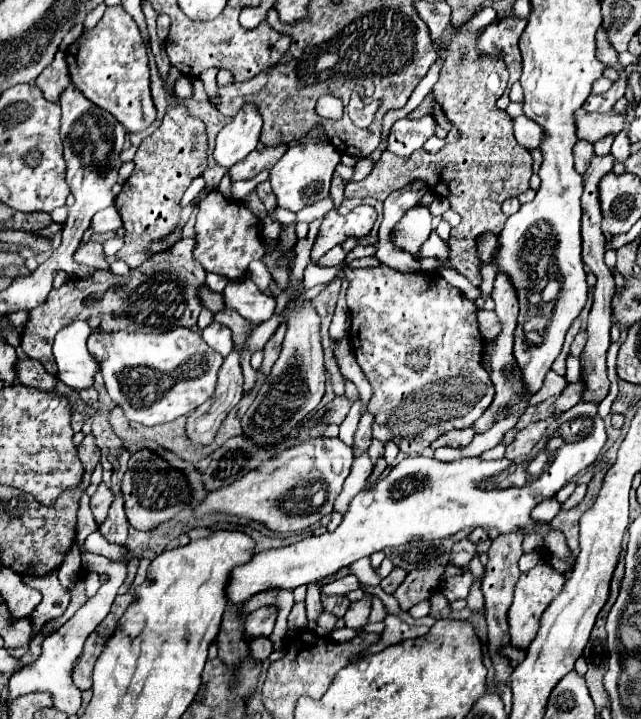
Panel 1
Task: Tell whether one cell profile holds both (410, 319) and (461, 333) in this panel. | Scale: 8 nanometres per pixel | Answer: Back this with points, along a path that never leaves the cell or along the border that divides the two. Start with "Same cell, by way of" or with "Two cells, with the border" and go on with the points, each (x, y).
Same cell, by way of (457, 329)

